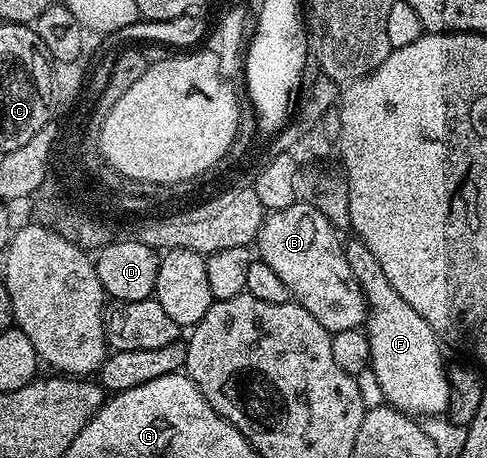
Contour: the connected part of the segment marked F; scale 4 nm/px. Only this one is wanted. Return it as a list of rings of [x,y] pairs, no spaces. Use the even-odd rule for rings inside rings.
[[[356,236],[350,237],[350,242],[344,243],[347,264],[351,264],[351,272],[355,272],[355,280],[359,282],[359,288],[365,297],[367,313],[365,316],[364,334],[370,344],[369,366],[372,369],[375,380],[379,380],[379,388],[383,392],[385,402],[393,406],[402,413],[410,416],[420,416],[419,414],[433,414],[429,416],[441,416],[448,411],[450,401],[449,376],[447,373],[447,363],[441,359],[442,343],[439,341],[437,333],[391,288],[387,276],[379,268],[379,260],[375,260],[371,248],[363,244]]]

